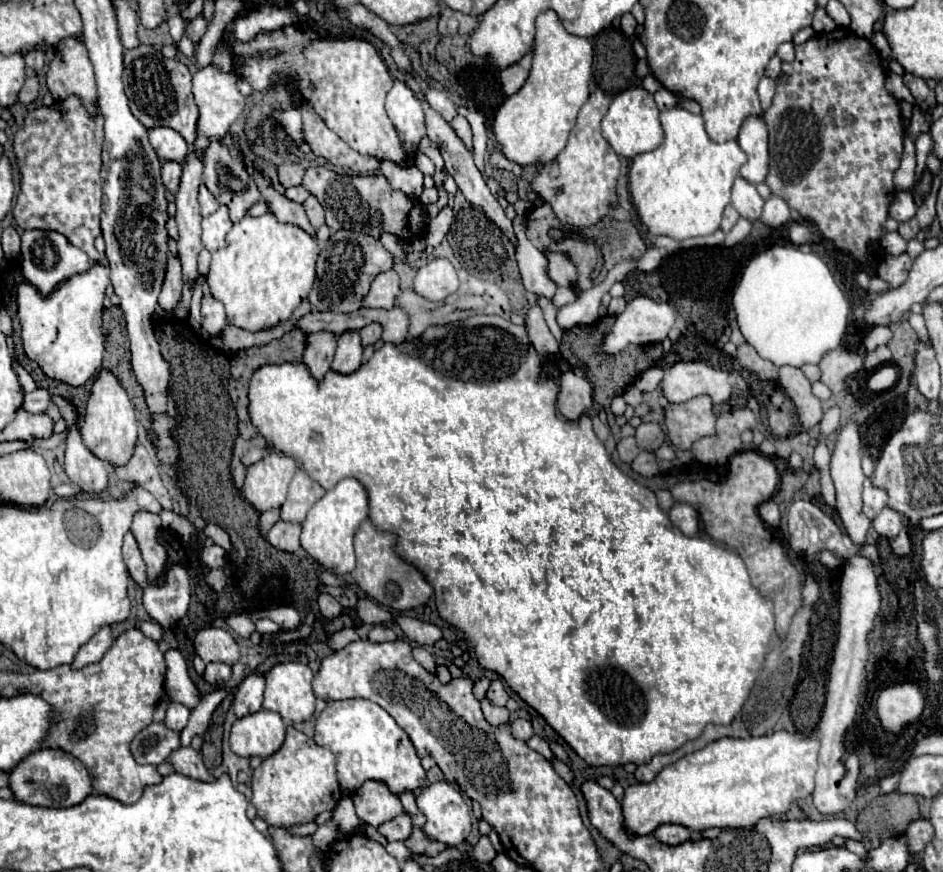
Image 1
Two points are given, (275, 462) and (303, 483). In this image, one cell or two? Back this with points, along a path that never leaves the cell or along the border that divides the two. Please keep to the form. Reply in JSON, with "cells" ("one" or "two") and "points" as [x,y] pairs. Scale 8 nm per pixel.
{"cells":"two","points":[[280,509],[287,499],[291,480],[299,464]]}

